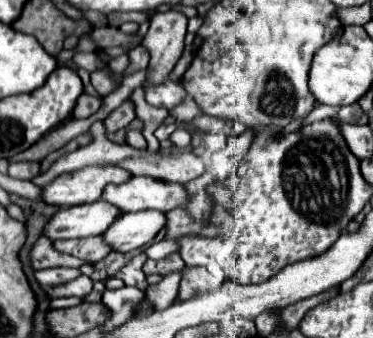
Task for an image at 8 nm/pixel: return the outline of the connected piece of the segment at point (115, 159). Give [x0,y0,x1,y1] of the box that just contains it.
[32,120,207,188]

